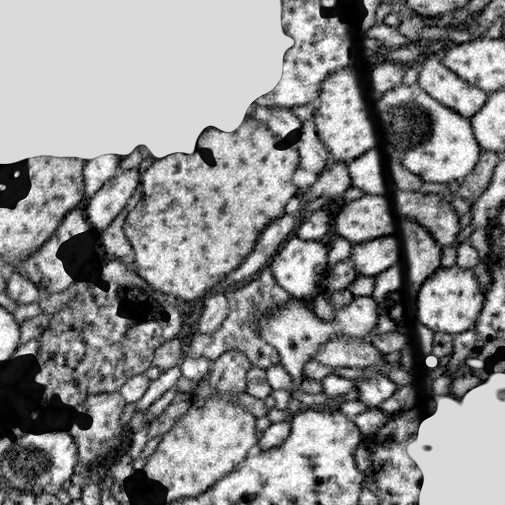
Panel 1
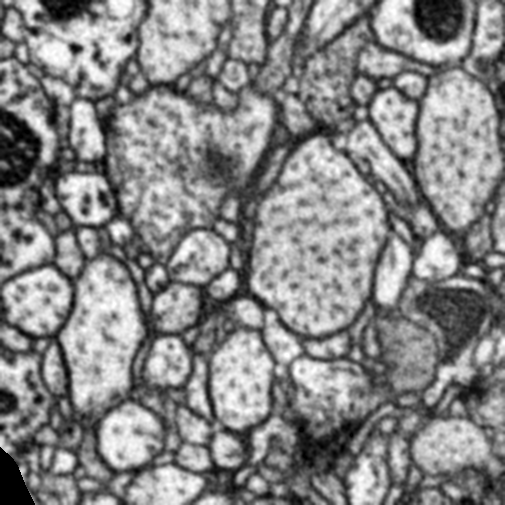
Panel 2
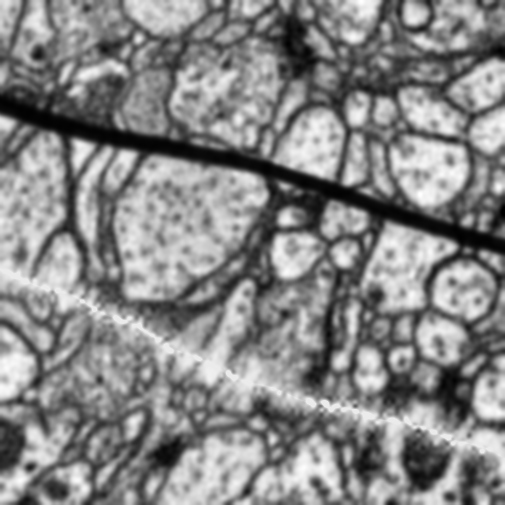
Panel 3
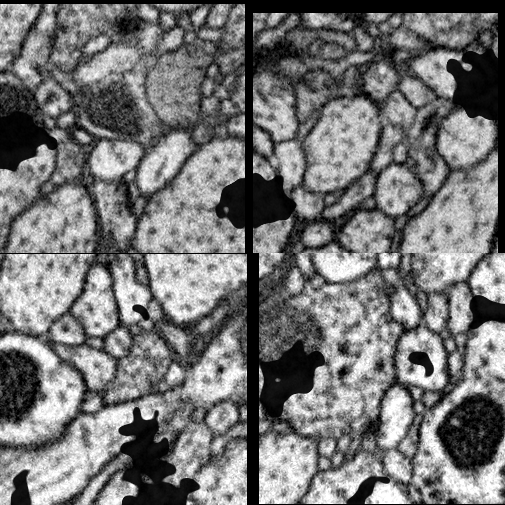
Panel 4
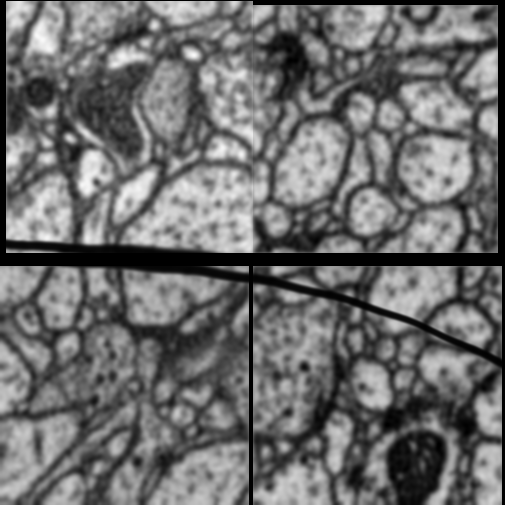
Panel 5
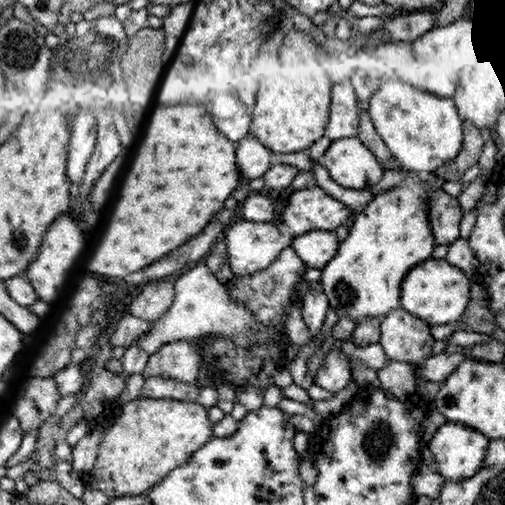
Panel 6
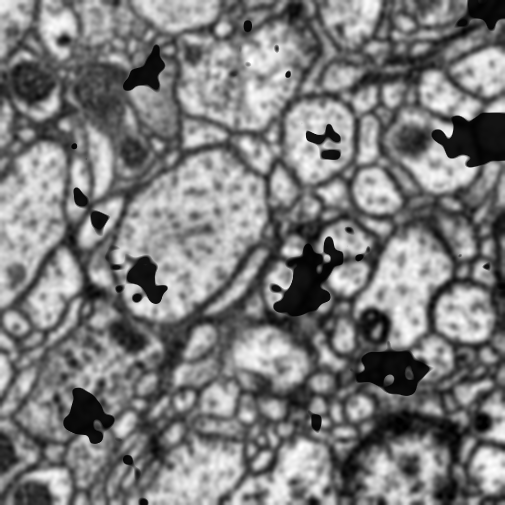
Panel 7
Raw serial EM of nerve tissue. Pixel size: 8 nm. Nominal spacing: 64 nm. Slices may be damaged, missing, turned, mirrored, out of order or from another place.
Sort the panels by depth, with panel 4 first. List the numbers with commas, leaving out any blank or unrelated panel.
4, 2, 5, 3, 6, 7, 1

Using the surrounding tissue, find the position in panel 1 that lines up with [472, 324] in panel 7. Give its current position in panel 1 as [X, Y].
[456, 313]

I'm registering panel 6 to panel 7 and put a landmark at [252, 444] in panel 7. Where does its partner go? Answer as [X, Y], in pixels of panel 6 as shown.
[212, 408]

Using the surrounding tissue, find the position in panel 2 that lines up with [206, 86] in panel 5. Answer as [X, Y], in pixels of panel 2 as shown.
[381, 381]

